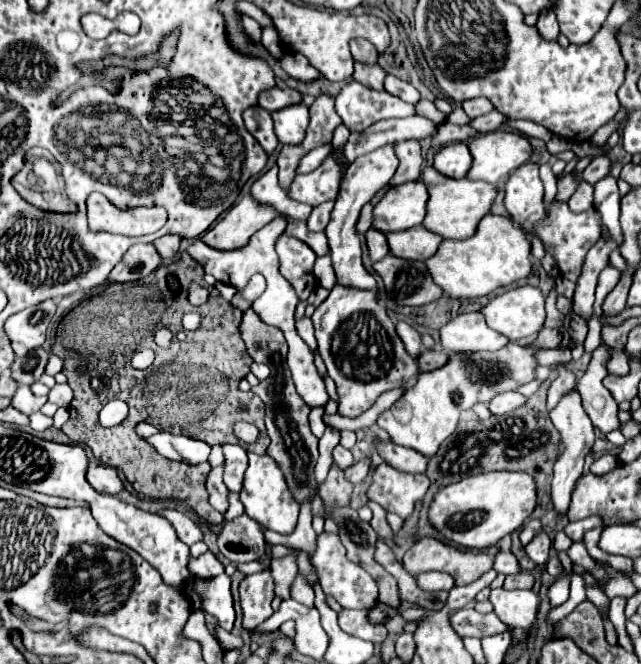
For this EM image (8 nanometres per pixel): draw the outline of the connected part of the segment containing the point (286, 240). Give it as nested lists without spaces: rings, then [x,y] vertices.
[[[282,234],[280,240],[276,242],[276,252],[280,258],[282,276],[292,284],[298,298],[306,302],[316,288],[316,278],[314,278],[316,254],[310,250],[310,246],[286,234]]]

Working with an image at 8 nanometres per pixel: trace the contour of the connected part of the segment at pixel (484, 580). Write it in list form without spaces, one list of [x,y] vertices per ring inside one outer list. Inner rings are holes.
[[[488,570],[488,572],[482,574],[478,580],[470,582],[470,584],[466,584],[466,586],[454,586],[454,588],[450,590],[446,608],[448,608],[450,612],[454,612],[454,610],[460,610],[460,608],[464,608],[466,604],[470,604],[480,590],[484,590],[484,588],[490,586],[490,582],[496,578],[496,574],[498,574],[496,570]]]

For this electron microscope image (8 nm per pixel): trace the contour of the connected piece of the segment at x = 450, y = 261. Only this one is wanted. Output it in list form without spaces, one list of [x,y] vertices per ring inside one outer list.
[[[486,214],[474,236],[466,240],[442,240],[438,252],[426,260],[426,266],[434,278],[434,282],[444,290],[446,296],[452,298],[476,298],[476,296],[486,296],[496,288],[510,286],[516,280],[522,280],[530,274],[530,244],[526,242],[526,234],[506,216],[500,214]]]

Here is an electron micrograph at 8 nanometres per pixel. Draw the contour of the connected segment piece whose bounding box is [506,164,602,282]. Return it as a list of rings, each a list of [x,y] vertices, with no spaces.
[[[524,164],[520,170],[512,172],[506,184],[506,208],[512,214],[512,218],[522,224],[522,228],[538,234],[544,240],[546,250],[554,252],[562,276],[576,282],[576,278],[580,276],[586,252],[600,238],[600,226],[602,226],[600,214],[596,210],[574,214],[568,208],[568,204],[560,204],[560,202],[556,202],[548,212],[544,204],[544,184],[540,180],[536,164]]]

